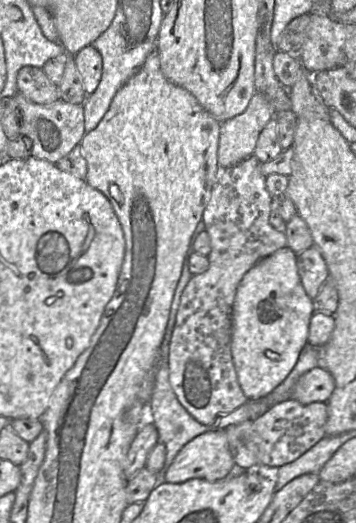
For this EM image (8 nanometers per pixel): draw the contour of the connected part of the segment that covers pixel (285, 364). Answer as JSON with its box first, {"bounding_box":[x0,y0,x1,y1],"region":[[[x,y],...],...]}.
{"bounding_box":[231,247,315,401],"region":[[[283,247],[255,264],[240,281],[233,304],[231,325],[231,353],[239,385],[249,401],[264,398],[280,385],[295,367],[303,347],[308,344],[309,325],[315,309],[302,283],[297,269],[297,254],[289,247]]]}

